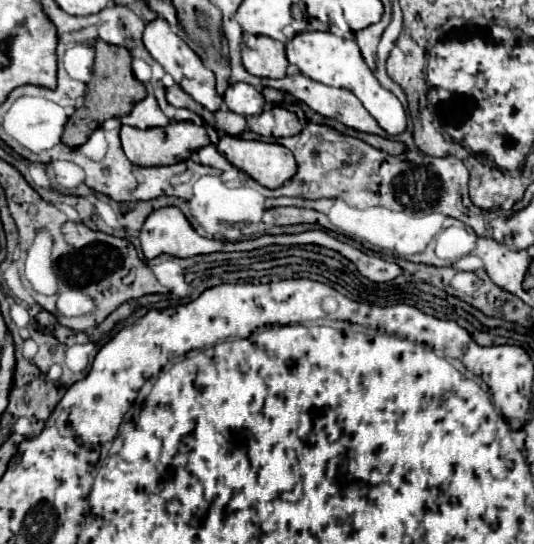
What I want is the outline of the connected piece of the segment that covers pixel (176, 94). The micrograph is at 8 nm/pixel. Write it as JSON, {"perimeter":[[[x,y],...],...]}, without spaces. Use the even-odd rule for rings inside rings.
{"perimeter":[[[172,85],[172,87],[166,91],[166,99],[168,99],[168,103],[172,103],[174,107],[184,107],[184,91],[182,91],[178,85]]]}

